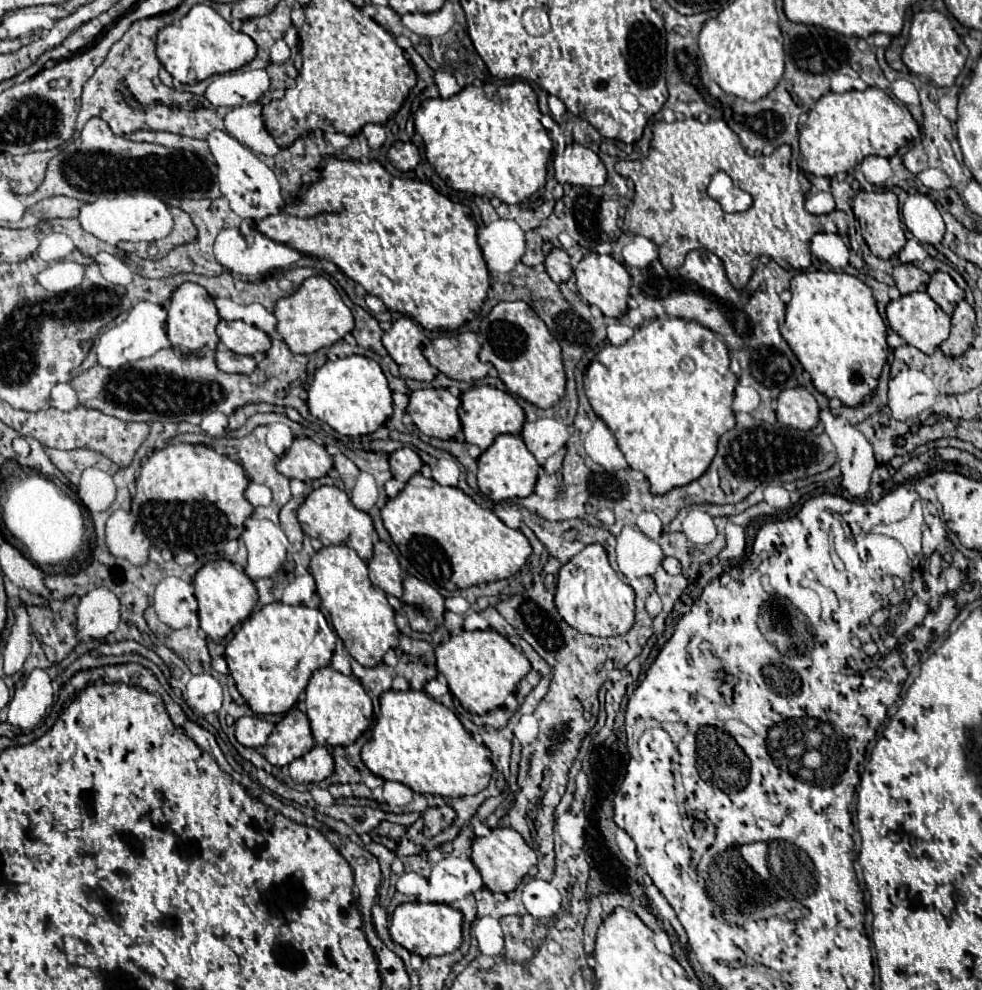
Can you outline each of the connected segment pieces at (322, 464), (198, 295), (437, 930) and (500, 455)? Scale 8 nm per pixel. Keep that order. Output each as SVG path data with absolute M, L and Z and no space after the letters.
M296 437L276 469L288 479L320 479L332 469L332 457L310 437Z
M184 283L180 285L170 299L168 305L168 319L166 319L166 335L172 343L174 349L180 351L214 351L218 345L218 335L216 335L216 325L220 321L218 309L214 305L214 299L208 295L208 291L198 285L198 283Z
M402 903L390 919L390 937L420 957L454 953L462 943L462 913L444 903Z
M498 435L496 441L478 457L478 487L492 501L524 499L534 493L538 469L538 461L526 449L520 435Z

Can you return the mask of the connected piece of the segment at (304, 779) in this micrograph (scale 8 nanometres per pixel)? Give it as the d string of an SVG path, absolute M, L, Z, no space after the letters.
M312 747L306 755L288 765L290 777L296 783L320 783L334 771L334 759L326 747Z

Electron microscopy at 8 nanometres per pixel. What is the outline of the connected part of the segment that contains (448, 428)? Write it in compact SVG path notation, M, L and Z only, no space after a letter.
M418 389L410 395L408 415L414 419L416 427L436 439L456 439L462 431L460 423L460 399L448 389Z

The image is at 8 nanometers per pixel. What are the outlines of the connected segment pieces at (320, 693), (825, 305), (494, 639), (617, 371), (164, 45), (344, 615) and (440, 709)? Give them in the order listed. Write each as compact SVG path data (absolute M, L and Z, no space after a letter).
M328 667L316 669L306 687L306 715L310 719L312 735L322 745L350 745L354 743L372 723L372 701L358 679L342 675Z
M800 271L790 281L792 299L786 305L782 337L810 373L814 387L828 399L836 397L848 407L856 407L872 395L878 377L890 355L886 343L886 323L878 313L872 289L858 277L836 271Z
M494 629L464 631L456 637L450 637L448 643L440 643L434 651L436 651L436 669L446 677L450 691L458 697L464 709L468 709L470 713L478 713L478 715L484 715L490 709L502 707L506 695L510 695L520 683L520 679L524 679L530 673L530 661L524 657L524 653L516 651L514 645Z
M678 317L638 327L620 347L606 345L584 375L592 409L612 429L628 465L646 475L654 495L706 473L718 439L736 423L732 411L736 385L726 343L708 327Z
M194 5L188 15L158 31L156 55L174 79L194 85L212 75L230 73L250 63L256 55L256 43L246 33L234 31L210 5Z
M330 545L314 553L310 561L310 573L316 579L322 607L330 613L332 625L338 637L344 641L348 653L362 667L374 667L382 663L384 653L398 645L400 631L394 623L394 609L390 607L386 593L374 587L368 579L366 563L356 555L354 549L346 545Z
M390 689L380 695L380 715L372 729L370 741L362 747L362 761L374 775L382 779L404 783L406 787L422 795L430 793L440 797L476 795L478 791L488 787L492 775L490 749L486 745L478 745L448 707L434 701L424 691L414 691L414 689L408 691Z

